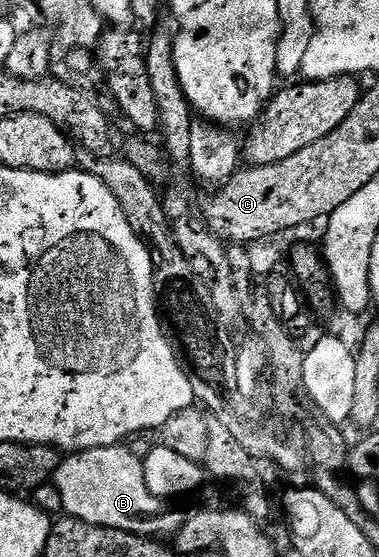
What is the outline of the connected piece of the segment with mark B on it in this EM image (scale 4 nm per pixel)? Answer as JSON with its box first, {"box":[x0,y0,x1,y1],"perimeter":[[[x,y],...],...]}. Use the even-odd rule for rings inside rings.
{"box":[53,446,184,538],"perimeter":[[[124,446],[93,448],[67,455],[54,471],[53,483],[58,487],[63,502],[62,512],[67,517],[83,520],[96,526],[131,532],[143,538],[173,537],[184,523],[184,516],[169,512],[167,505],[151,496],[137,475],[130,476],[130,465],[135,458]]]}

